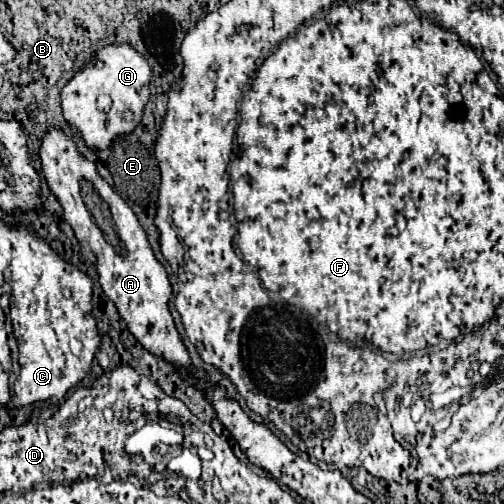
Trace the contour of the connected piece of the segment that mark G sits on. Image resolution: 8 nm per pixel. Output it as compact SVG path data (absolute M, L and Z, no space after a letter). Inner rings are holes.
M112 44L112 46L106 46L102 48L100 52L100 60L96 64L88 64L84 70L80 70L78 74L74 74L74 78L62 88L62 116L66 118L66 122L70 126L74 126L80 134L80 138L84 140L84 144L90 148L90 150L106 150L118 136L126 136L130 132L136 130L136 126L140 124L142 120L142 114L144 114L144 106L150 98L150 64L128 44ZM100 94L108 94L110 100L112 100L112 106L110 106L110 116L106 112L100 112L96 108L96 100ZM124 110L130 110L132 112L132 120L126 122L122 118Z

